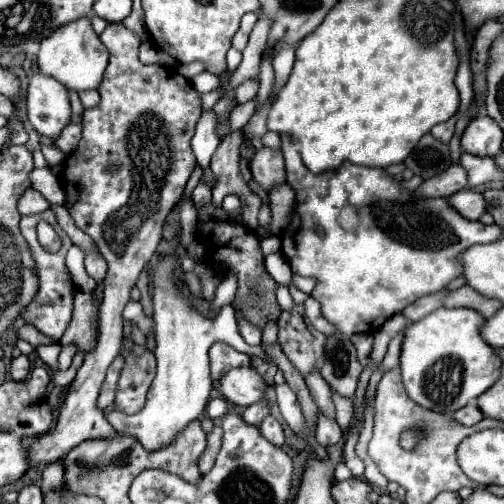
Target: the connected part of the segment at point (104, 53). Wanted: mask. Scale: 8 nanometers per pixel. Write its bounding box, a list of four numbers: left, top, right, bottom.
[38,18,108,92]

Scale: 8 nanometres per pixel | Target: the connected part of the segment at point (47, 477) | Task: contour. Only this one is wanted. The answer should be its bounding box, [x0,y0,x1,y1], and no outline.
[42,462,64,492]

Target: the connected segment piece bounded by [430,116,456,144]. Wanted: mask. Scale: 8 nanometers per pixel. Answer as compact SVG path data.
M454 116L454 118L450 118L450 120L448 120L448 122L444 122L444 124L436 124L430 132L432 132L432 136L434 136L436 140L440 140L440 142L448 144L448 142L450 142L450 138L452 138L452 134L454 134L454 124L456 124L456 116Z

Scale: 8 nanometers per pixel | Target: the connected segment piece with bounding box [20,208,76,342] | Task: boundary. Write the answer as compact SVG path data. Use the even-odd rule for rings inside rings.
M48 208L46 212L42 212L42 214L38 214L38 216L24 216L22 222L20 222L20 230L24 232L24 238L28 240L30 250L32 250L32 254L34 254L34 258L36 258L36 264L38 264L38 280L40 280L40 288L38 288L36 298L28 304L28 308L24 308L24 310L20 312L20 316L22 316L26 322L30 322L32 326L36 326L42 334L46 334L48 338L52 338L54 342L58 342L58 340L62 338L64 330L68 328L70 318L72 318L72 310L74 310L74 292L76 292L76 286L74 286L74 282L72 282L70 270L66 268L66 252L68 252L68 248L72 246L72 240L70 240L68 234L60 228L60 224L58 224L56 214L54 214L52 208ZM38 220L48 220L48 222L52 224L52 228L58 232L58 236L62 238L62 248L60 248L60 252L50 254L50 252L46 252L46 250L40 246L38 236L36 236L36 224L38 224Z

